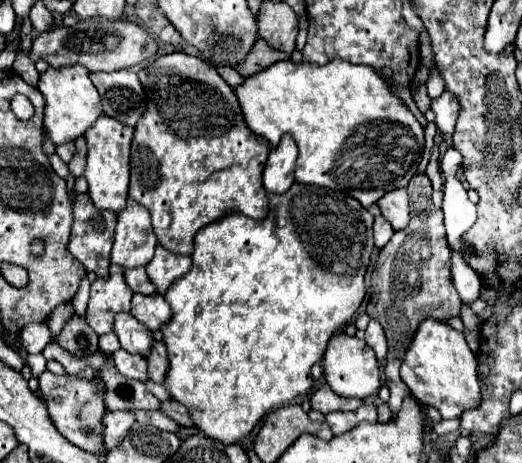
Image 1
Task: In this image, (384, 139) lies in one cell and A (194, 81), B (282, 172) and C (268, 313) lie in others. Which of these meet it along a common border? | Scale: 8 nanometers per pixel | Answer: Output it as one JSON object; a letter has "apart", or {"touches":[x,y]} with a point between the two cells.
{"A":{"touches":[246,121]},"B":{"touches":[297,150]},"C":{"touches":[334,190]}}

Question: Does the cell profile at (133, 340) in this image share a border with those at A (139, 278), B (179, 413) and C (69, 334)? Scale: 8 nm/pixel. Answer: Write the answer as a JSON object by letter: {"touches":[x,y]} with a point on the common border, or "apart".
{"A":"apart","B":"apart","C":"apart"}

